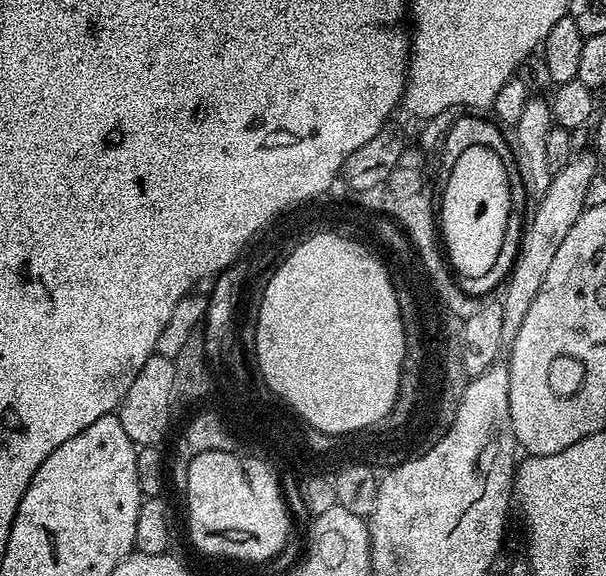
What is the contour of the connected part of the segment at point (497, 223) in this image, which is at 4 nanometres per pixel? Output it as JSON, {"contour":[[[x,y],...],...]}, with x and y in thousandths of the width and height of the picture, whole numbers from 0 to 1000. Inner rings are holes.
{"contour":[[[787,250],[782,257],[769,257],[769,264],[762,264],[752,274],[749,292],[743,299],[743,313],[729,332],[728,344],[733,345],[728,351],[724,345],[723,351],[724,405],[739,399],[739,406],[729,413],[738,453],[754,477],[759,474],[771,486],[802,479],[818,467],[823,432],[828,431],[830,411],[835,410],[837,377],[848,361],[845,323],[838,318],[838,302],[835,297],[825,295],[830,288],[830,278],[799,250]]]}

